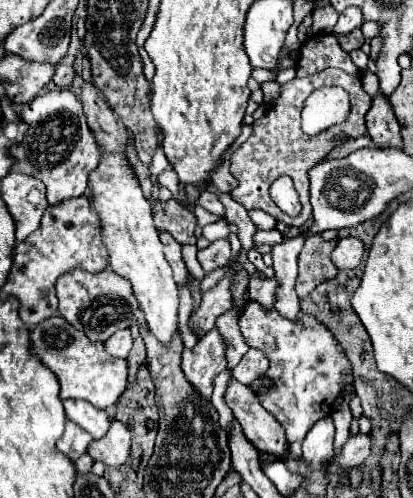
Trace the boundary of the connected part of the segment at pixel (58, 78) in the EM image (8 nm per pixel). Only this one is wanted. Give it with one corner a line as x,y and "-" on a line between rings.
56,65
56,73
52,77
52,81
58,87
68,87
74,79
74,67
72,65

